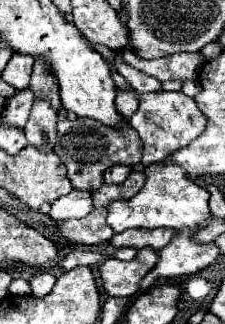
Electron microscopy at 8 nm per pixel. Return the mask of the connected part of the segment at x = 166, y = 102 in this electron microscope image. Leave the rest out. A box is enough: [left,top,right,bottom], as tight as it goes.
[130,93,206,165]

